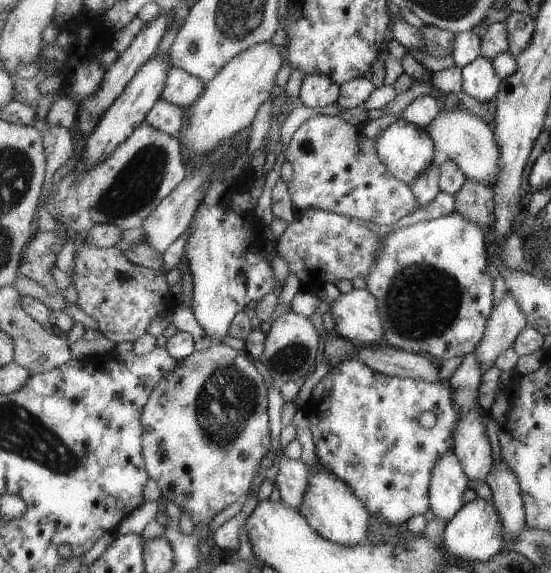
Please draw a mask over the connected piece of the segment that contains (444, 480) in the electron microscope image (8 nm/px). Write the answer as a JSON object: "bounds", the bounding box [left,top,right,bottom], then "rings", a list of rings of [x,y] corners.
{"bounds":[430,450,470,521],"rings":[[[453,450],[435,463],[430,483],[430,507],[437,518],[449,521],[465,505],[463,493],[470,485],[461,459]]]}

